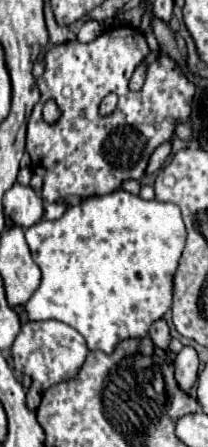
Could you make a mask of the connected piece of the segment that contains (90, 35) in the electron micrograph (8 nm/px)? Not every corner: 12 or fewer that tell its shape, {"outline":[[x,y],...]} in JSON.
{"outline":[[86,21],[78,41],[90,43],[102,33],[102,23]]}

